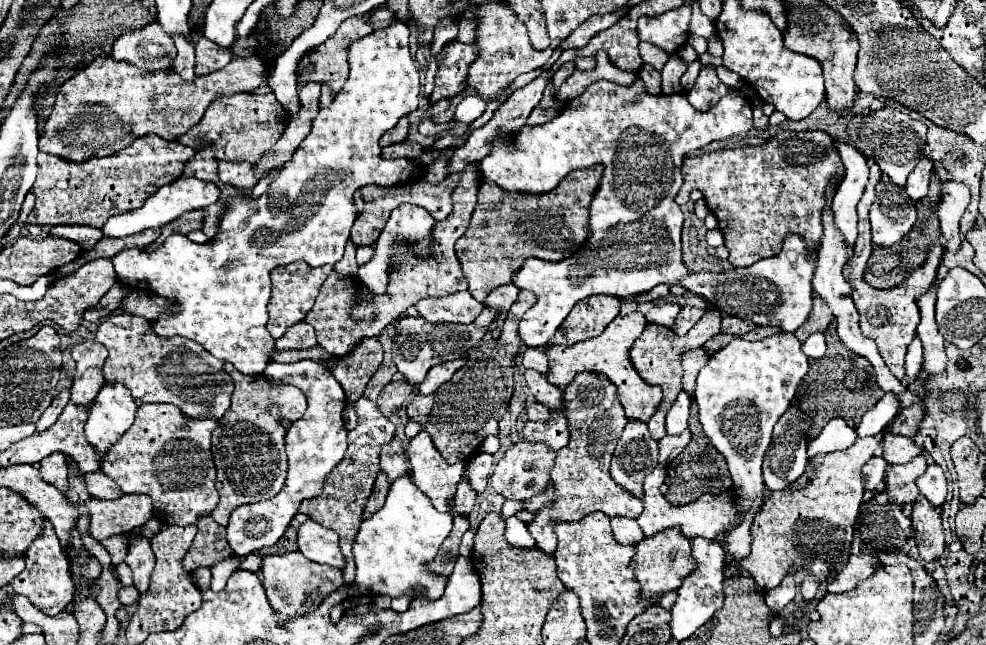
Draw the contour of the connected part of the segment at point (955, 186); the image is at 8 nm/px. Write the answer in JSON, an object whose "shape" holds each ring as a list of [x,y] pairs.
{"shape":[[[946,180],[942,182],[942,194],[940,194],[940,206],[938,206],[938,220],[940,230],[946,238],[946,250],[958,252],[960,250],[960,218],[970,204],[970,190],[964,182],[958,180]]]}

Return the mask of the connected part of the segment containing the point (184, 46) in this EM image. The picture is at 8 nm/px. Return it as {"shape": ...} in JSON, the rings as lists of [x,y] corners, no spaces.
{"shape":[[[182,34],[174,36],[176,48],[178,48],[178,56],[176,62],[172,64],[172,70],[176,74],[180,74],[184,80],[194,80],[194,44],[188,42]]]}

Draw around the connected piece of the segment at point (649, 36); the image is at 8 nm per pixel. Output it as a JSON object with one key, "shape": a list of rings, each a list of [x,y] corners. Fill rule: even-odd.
{"shape":[[[674,8],[660,16],[642,16],[638,20],[638,38],[674,54],[688,40],[690,8]]]}

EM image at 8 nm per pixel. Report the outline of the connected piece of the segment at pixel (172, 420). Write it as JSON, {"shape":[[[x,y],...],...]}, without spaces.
{"shape":[[[150,404],[150,406],[140,406],[134,424],[130,430],[122,434],[122,438],[112,446],[104,460],[102,460],[102,472],[108,474],[112,480],[120,484],[120,488],[126,494],[148,494],[154,502],[154,516],[162,524],[176,524],[176,526],[190,526],[196,524],[200,516],[210,514],[216,504],[218,504],[218,494],[216,494],[216,468],[210,452],[210,434],[216,428],[216,420],[204,418],[190,422],[176,410],[176,406],[170,404]]]}

